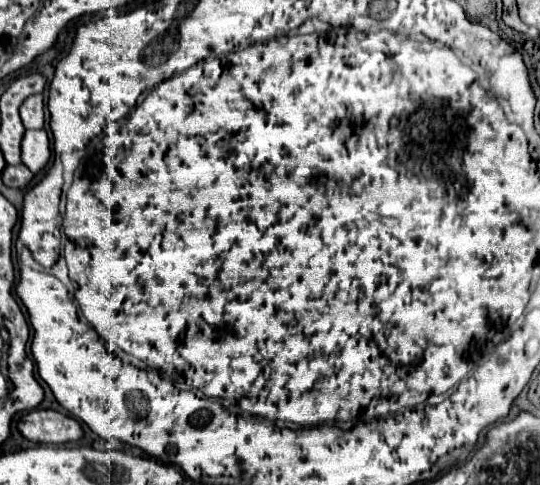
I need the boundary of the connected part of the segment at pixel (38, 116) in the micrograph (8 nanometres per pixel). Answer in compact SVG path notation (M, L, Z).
M30 95L24 99L22 107L20 107L20 117L26 129L42 129L44 127L44 103L42 103L42 95Z

